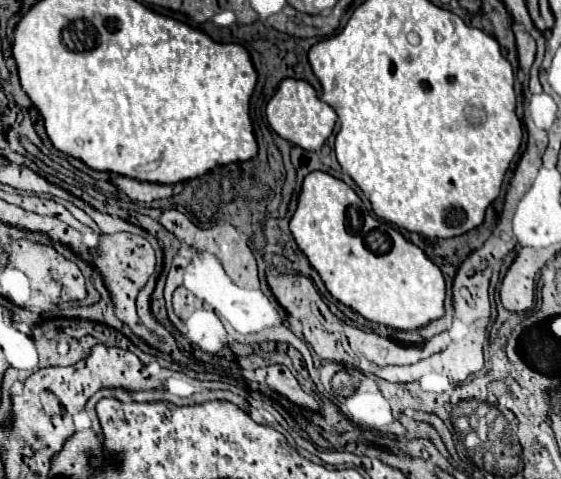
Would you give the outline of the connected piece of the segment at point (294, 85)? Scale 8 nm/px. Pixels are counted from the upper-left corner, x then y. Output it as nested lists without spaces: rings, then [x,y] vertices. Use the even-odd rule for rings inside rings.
[[[285,77],[281,81],[275,95],[269,99],[265,113],[267,113],[269,125],[283,139],[287,139],[289,143],[299,145],[307,151],[319,151],[323,147],[323,143],[327,141],[327,137],[333,133],[333,127],[337,121],[337,113],[333,111],[331,105],[321,101],[321,97],[313,85],[307,83],[305,79],[293,79],[293,77]]]

